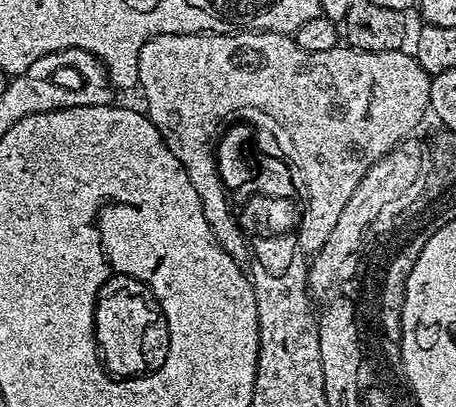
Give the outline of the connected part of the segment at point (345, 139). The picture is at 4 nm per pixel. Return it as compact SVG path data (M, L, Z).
M234 32L231 34L162 34L150 38L142 46L142 50L137 54L138 58L138 85L139 91L144 91L144 104L148 121L158 130L158 134L164 140L164 144L182 162L182 170L186 170L186 175L190 177L190 186L198 190L198 198L202 202L202 214L206 214L206 222L210 230L216 235L216 241L221 244L232 257L240 258L243 252L246 252L246 240L244 242L241 229L238 227L237 217L234 212L228 209L229 193L225 191L220 182L220 166L216 162L216 150L221 136L226 129L237 123L243 122L252 125L253 128L260 130L268 128L273 124L290 143L296 147L296 168L304 175L304 184L302 180L302 192L308 195L308 201L303 201L302 211L300 213L300 223L298 225L298 248L301 253L315 254L320 247L323 247L324 236L328 234L328 229L335 224L337 216L341 209L346 207L346 202L350 202L350 194L358 190L358 182L382 157L396 148L399 144L413 135L412 132L427 117L430 112L430 86L432 77L416 60L415 55L407 51L399 52L360 52L357 48L347 46L337 46L326 50L325 52L307 52L296 45L295 39L291 35L282 32Z

